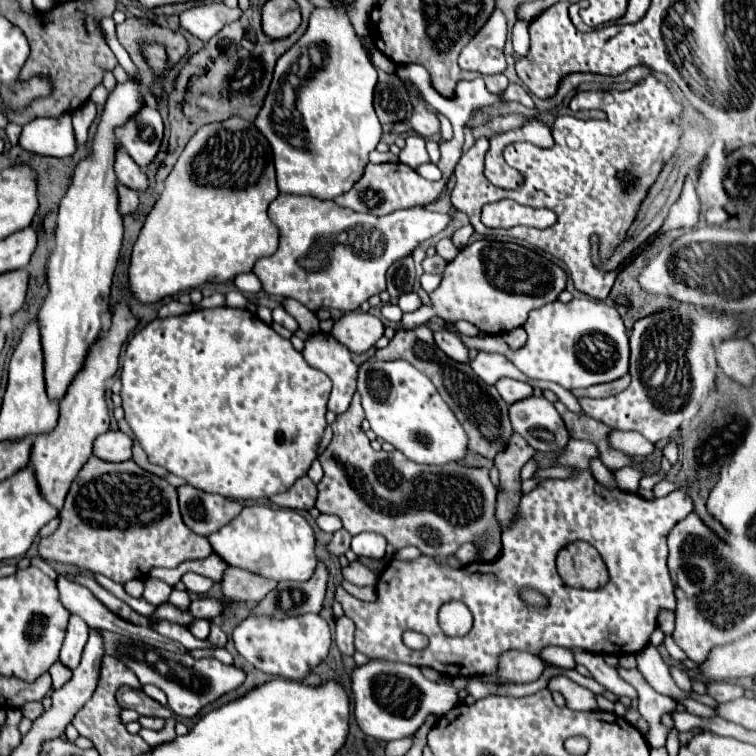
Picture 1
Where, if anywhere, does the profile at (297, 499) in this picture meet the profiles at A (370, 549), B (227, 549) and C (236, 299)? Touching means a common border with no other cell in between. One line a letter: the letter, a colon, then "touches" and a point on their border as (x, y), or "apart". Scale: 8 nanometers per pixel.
A: apart
B: touches (284, 507)
C: apart

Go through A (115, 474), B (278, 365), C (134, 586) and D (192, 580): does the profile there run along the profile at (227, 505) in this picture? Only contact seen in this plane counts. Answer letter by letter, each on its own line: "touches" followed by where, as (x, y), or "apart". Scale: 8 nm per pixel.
A: touches (183, 518)
B: touches (216, 493)
C: apart
D: apart

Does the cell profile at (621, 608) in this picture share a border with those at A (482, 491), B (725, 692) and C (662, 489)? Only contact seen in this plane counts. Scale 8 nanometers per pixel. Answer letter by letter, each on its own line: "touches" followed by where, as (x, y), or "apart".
A: touches (500, 550)
B: apart
C: touches (668, 493)

